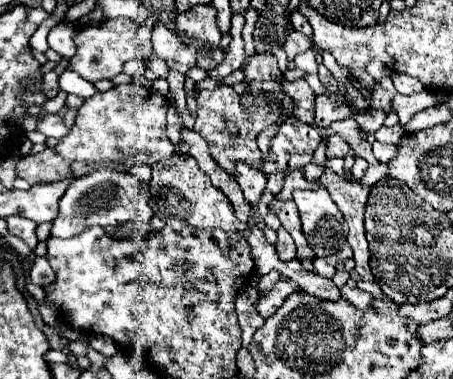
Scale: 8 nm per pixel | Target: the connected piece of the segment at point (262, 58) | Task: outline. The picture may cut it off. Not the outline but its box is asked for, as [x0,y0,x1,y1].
[243,53,283,83]

